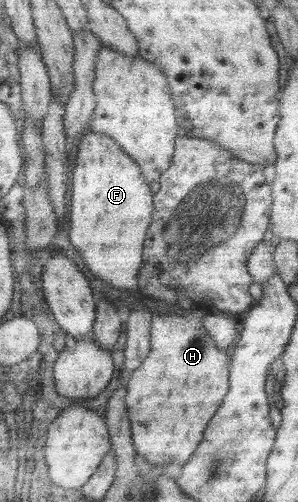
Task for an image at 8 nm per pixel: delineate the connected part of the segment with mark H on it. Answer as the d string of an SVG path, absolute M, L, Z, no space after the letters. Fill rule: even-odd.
M159 310L158 313L152 314L149 331L149 348L149 352L145 355L145 359L143 359L143 362L139 364L139 367L125 375L126 380L123 383L125 387L125 396L123 402L125 405L126 415L128 416L128 422L130 423L130 438L133 448L135 448L134 454L138 454L143 458L143 460L147 460L149 465L153 466L154 470L155 466L157 466L157 470L161 470L161 466L163 466L163 464L167 466L169 462L185 464L187 458L191 456L191 452L195 450L197 442L201 440L201 434L203 434L203 428L205 428L207 420L209 420L209 418L213 416L213 412L219 408L219 404L221 404L223 396L228 389L227 360L229 352L227 350L222 351L217 349L215 344L213 344L213 341L211 341L211 338L209 338L209 335L205 333L205 330L203 330L203 327L194 325L184 315L172 315L169 310Z

